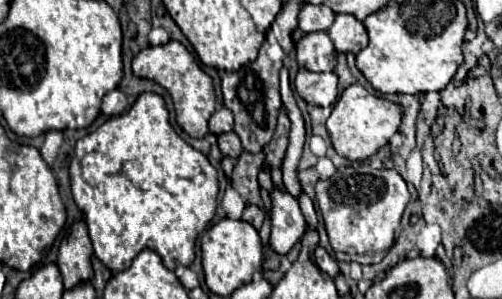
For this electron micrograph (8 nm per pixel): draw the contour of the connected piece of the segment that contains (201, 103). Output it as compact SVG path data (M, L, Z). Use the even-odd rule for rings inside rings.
M168 41L166 45L142 49L132 61L132 71L136 77L156 81L170 93L176 109L176 123L186 135L200 139L208 133L208 119L216 107L214 85L212 79L198 67L192 53L180 41Z

